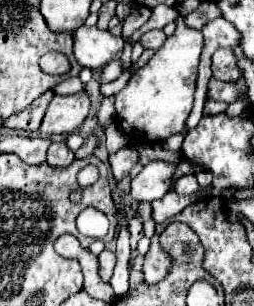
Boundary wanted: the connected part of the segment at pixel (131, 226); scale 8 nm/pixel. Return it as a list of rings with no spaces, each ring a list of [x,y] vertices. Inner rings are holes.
[[[134,216],[128,224],[130,247],[132,250],[136,250],[139,240],[144,236],[142,223],[141,218]]]

